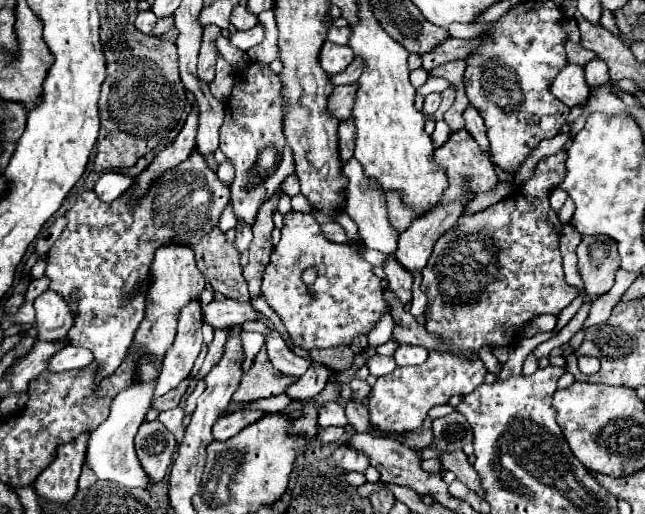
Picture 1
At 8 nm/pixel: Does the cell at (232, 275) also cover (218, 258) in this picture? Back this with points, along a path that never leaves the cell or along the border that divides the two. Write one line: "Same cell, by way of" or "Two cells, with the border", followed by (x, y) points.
Same cell, by way of (226, 266)

